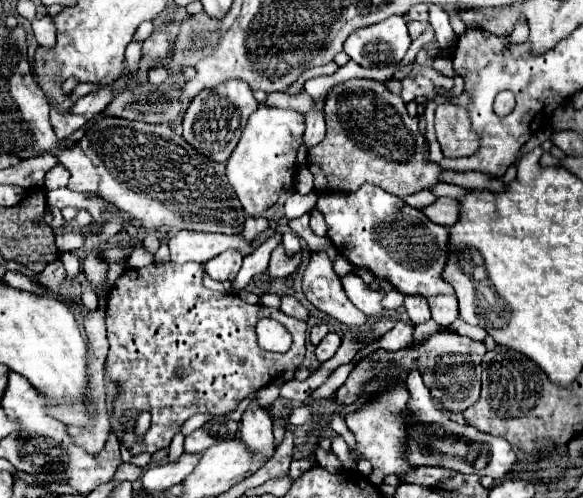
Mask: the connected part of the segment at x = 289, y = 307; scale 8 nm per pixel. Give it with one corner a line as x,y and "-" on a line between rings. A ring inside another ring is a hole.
282,296
282,308
280,308
286,316
292,316
292,318
298,318
298,320
308,320
308,310
292,296

